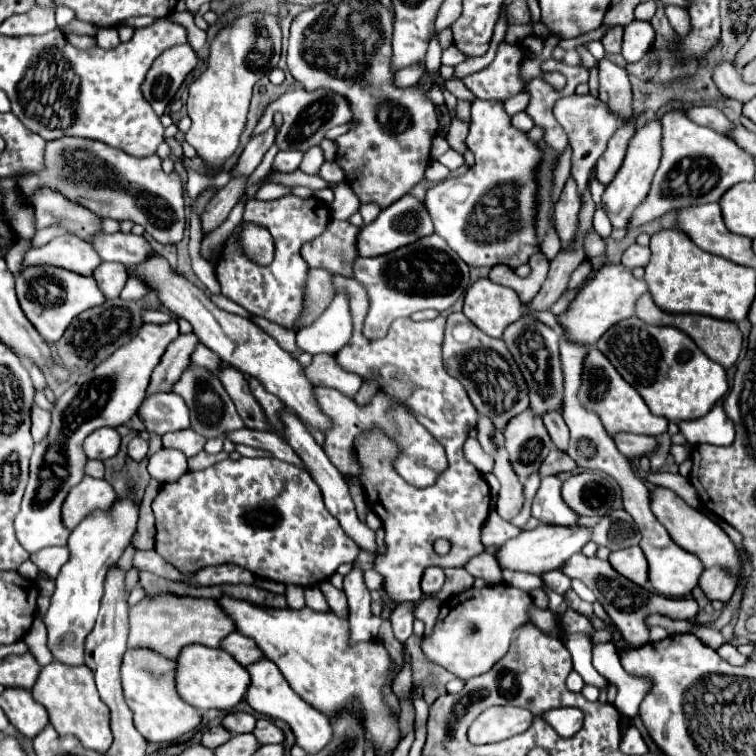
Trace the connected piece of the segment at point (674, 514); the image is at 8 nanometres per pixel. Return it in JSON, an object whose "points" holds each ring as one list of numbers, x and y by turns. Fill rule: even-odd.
{"points":[[655,487,649,491,649,495,651,495,653,515,659,519,659,523,667,529,667,533,679,547,697,555,705,567,721,565,721,567,729,569,735,577,739,577,739,565,741,565,741,561,737,557,739,553,737,553,735,545,731,543,731,539,727,537,727,533,711,517,707,517,699,509,689,507,675,491,671,491,667,487]]}

